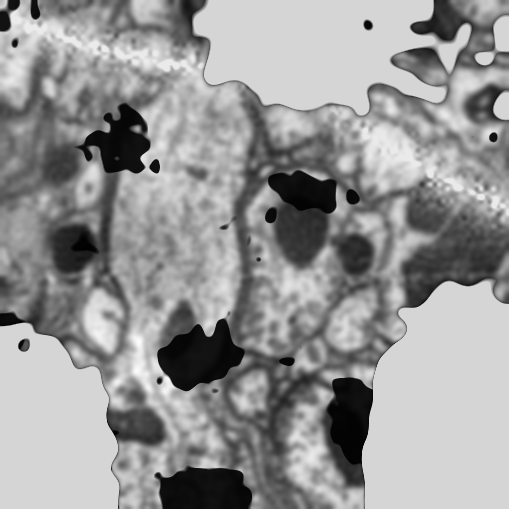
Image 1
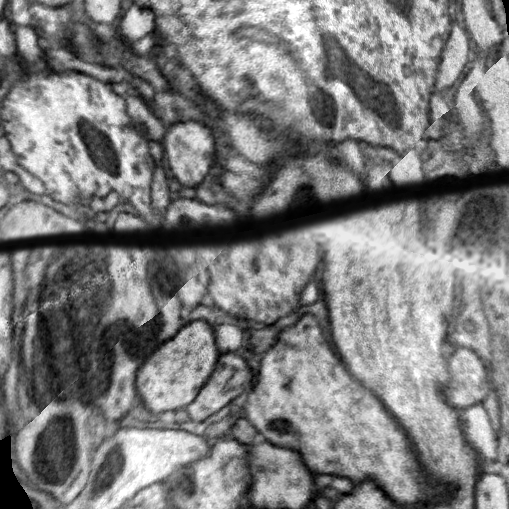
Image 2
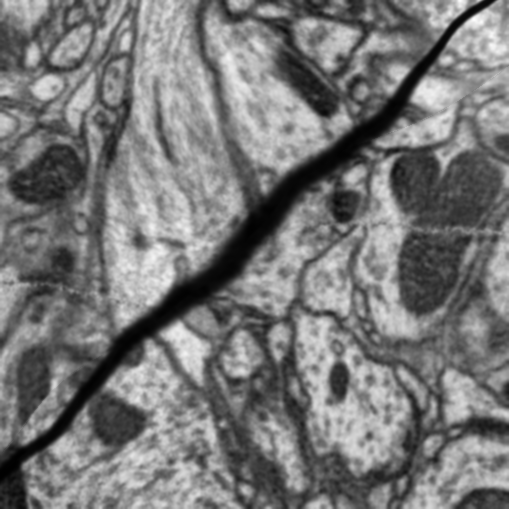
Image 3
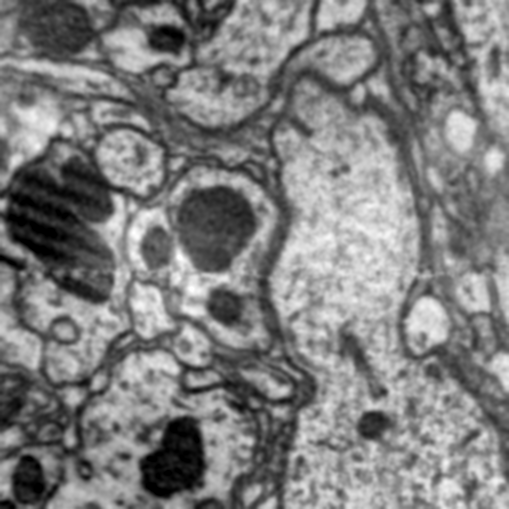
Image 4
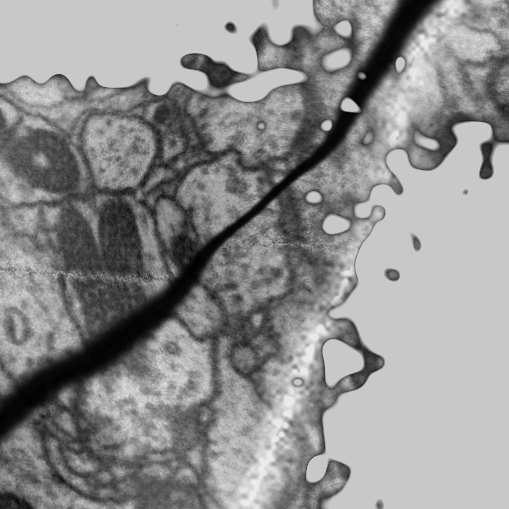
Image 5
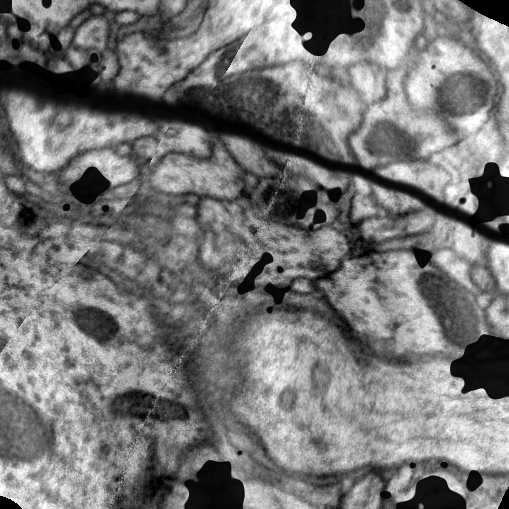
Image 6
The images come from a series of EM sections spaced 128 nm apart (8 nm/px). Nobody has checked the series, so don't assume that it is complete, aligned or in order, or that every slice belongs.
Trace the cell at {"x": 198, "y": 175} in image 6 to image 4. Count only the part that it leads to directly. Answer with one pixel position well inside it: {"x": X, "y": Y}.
{"x": 146, "y": 308}

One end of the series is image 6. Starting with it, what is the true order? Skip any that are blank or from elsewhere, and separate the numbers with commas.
6, 5, 3, 2, 1, 4

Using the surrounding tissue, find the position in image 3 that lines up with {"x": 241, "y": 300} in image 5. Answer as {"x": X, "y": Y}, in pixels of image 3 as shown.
{"x": 257, "y": 287}

